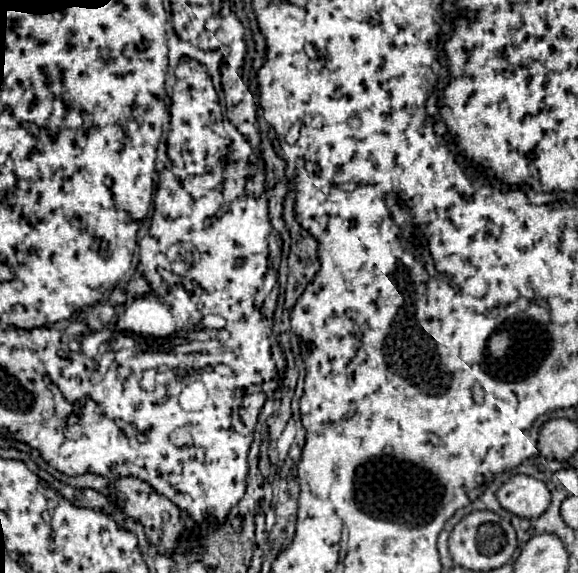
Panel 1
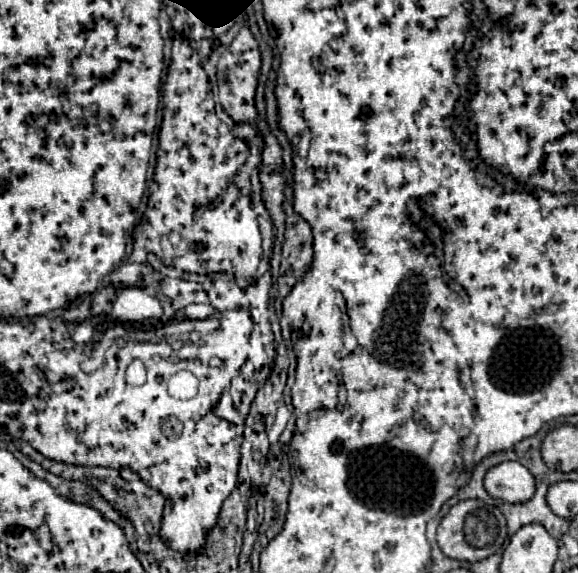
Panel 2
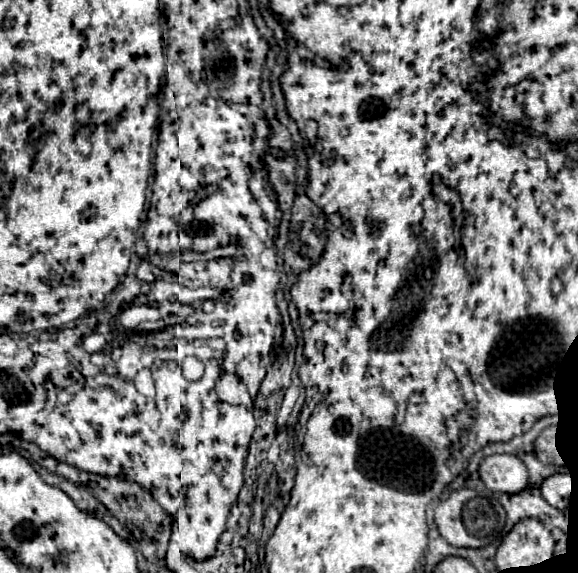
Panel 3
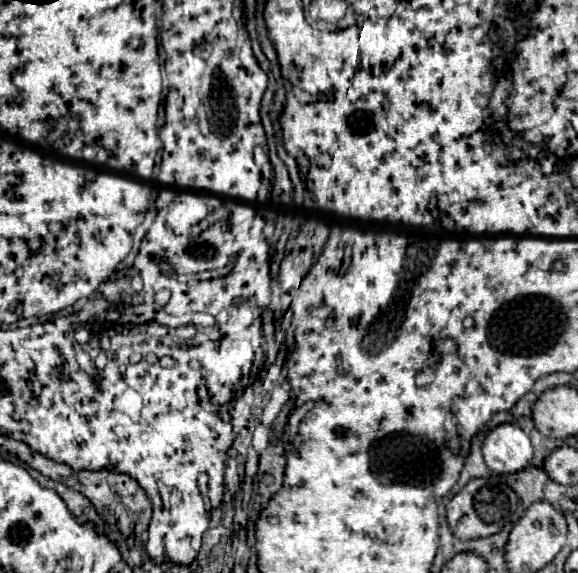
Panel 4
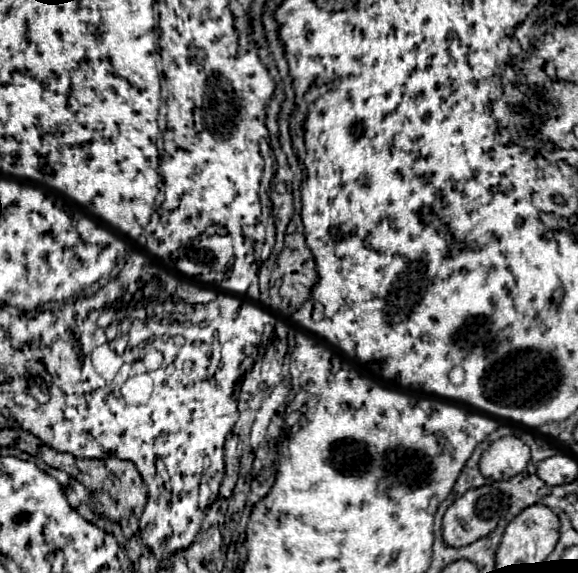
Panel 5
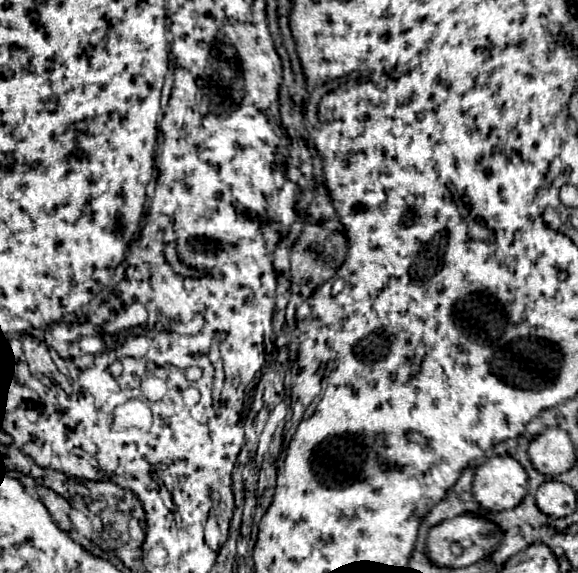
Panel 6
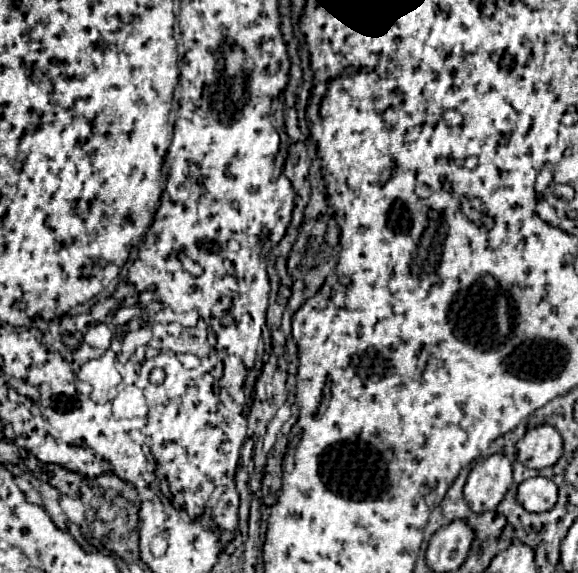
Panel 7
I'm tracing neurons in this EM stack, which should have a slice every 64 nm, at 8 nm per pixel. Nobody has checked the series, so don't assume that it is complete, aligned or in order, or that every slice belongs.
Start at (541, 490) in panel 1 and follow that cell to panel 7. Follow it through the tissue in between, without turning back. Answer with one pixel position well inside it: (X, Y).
(487, 485)

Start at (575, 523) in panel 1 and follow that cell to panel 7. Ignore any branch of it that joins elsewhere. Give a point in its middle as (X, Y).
(535, 495)

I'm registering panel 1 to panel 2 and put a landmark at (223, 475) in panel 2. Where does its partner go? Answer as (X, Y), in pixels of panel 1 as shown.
(232, 486)

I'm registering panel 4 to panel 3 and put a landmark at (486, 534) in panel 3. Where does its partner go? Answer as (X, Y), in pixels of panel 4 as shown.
(500, 520)

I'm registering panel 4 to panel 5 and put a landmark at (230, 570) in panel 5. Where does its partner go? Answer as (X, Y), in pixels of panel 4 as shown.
(241, 567)

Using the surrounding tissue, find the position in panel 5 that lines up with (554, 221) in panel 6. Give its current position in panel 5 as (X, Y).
(547, 220)

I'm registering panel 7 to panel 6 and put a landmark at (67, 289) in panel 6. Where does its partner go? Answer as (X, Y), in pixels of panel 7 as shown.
(75, 281)

